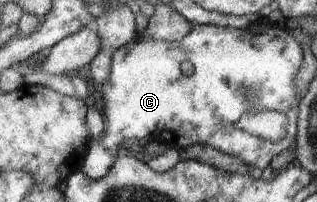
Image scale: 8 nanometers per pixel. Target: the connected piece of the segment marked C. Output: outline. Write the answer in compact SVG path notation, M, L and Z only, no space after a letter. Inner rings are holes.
M260 21L248 25L244 29L191 24L189 33L173 42L153 38L133 39L113 52L111 63L109 63L109 77L103 85L99 85L99 87L93 85L91 89L87 89L85 81L78 78L77 75L70 76L66 73L47 75L27 62L19 65L17 69L25 86L49 87L61 95L77 97L83 101L91 99L96 91L99 93L101 101L98 104L103 109L104 131L96 142L88 144L79 170L89 179L101 179L101 177L105 177L105 173L109 171L109 167L117 157L117 145L123 139L161 142L169 148L179 150L197 143L205 147L212 147L225 155L231 155L251 169L257 168L263 171L273 157L285 149L292 150L293 148L297 103L300 100L295 97L293 79L301 67L301 62L301 47L293 36L285 31L285 27ZM183 61L193 65L193 73L189 77L183 76L179 70ZM260 111L276 111L285 117L287 125L283 139L279 139L277 143L271 143L271 141L259 139L259 137L238 129L237 123L244 113Z

